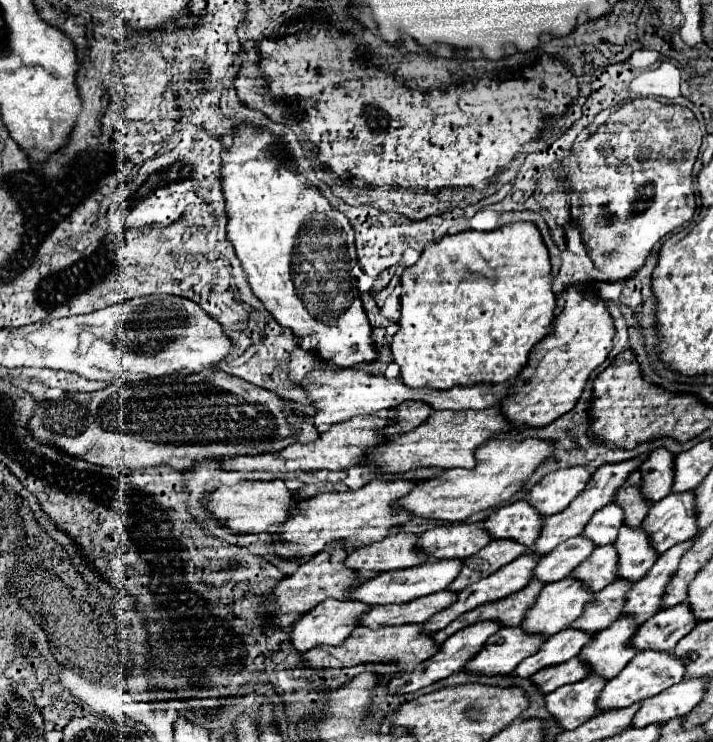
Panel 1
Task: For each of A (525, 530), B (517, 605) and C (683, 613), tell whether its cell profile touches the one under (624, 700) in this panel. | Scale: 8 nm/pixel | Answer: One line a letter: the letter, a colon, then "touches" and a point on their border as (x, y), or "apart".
A: apart
B: apart
C: touches (656, 649)

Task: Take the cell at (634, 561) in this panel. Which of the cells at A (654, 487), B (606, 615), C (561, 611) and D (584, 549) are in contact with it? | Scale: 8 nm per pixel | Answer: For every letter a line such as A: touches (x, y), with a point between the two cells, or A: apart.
A: apart
B: touches (627, 578)
C: apart
D: apart

